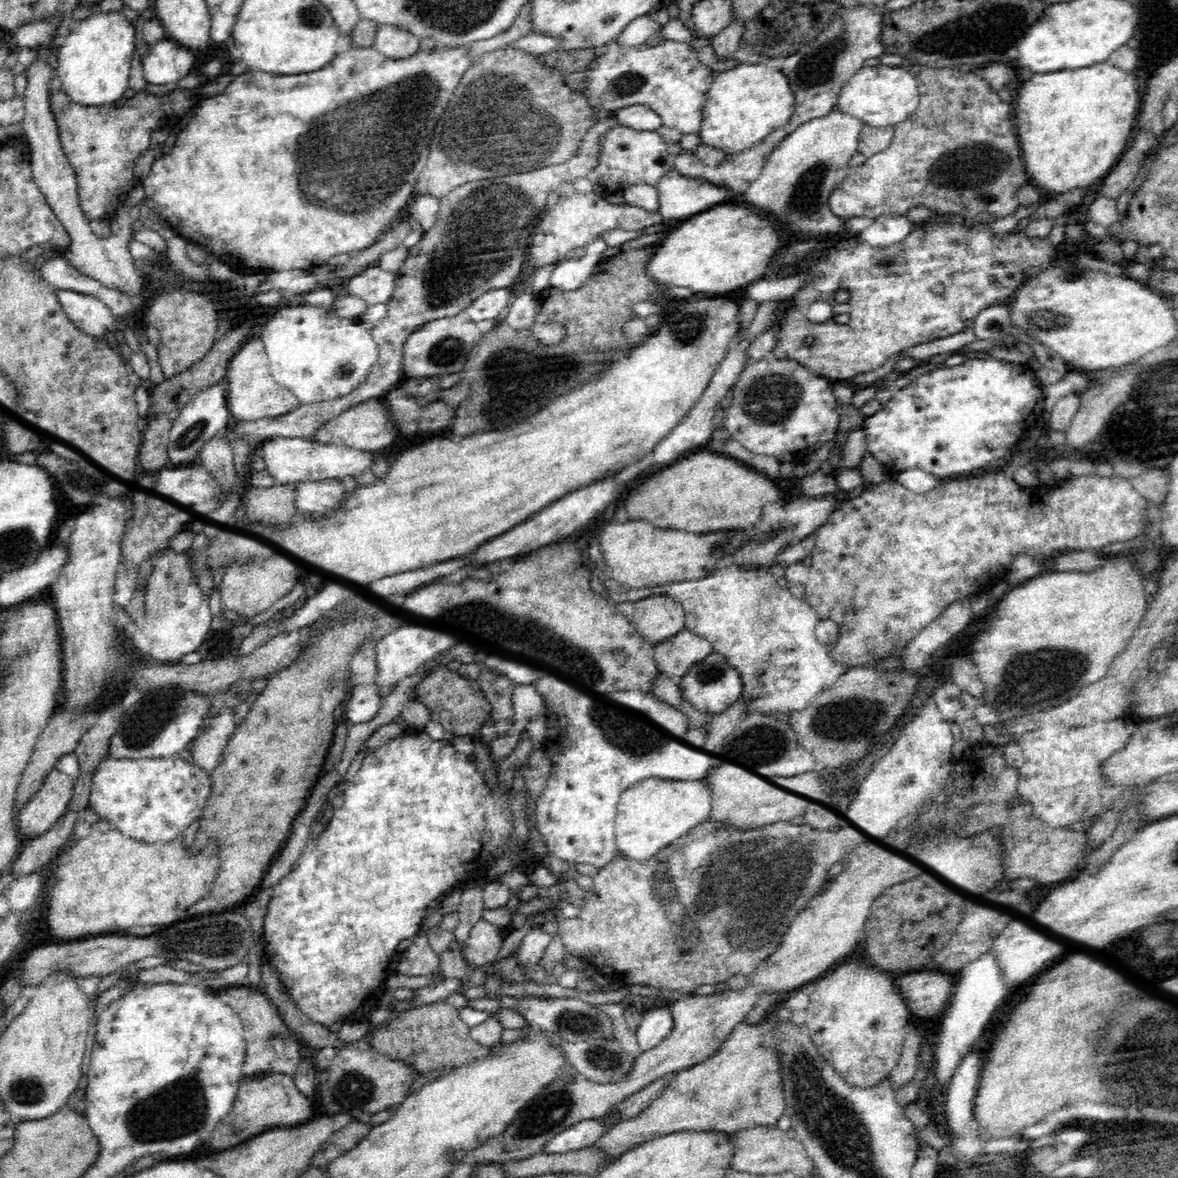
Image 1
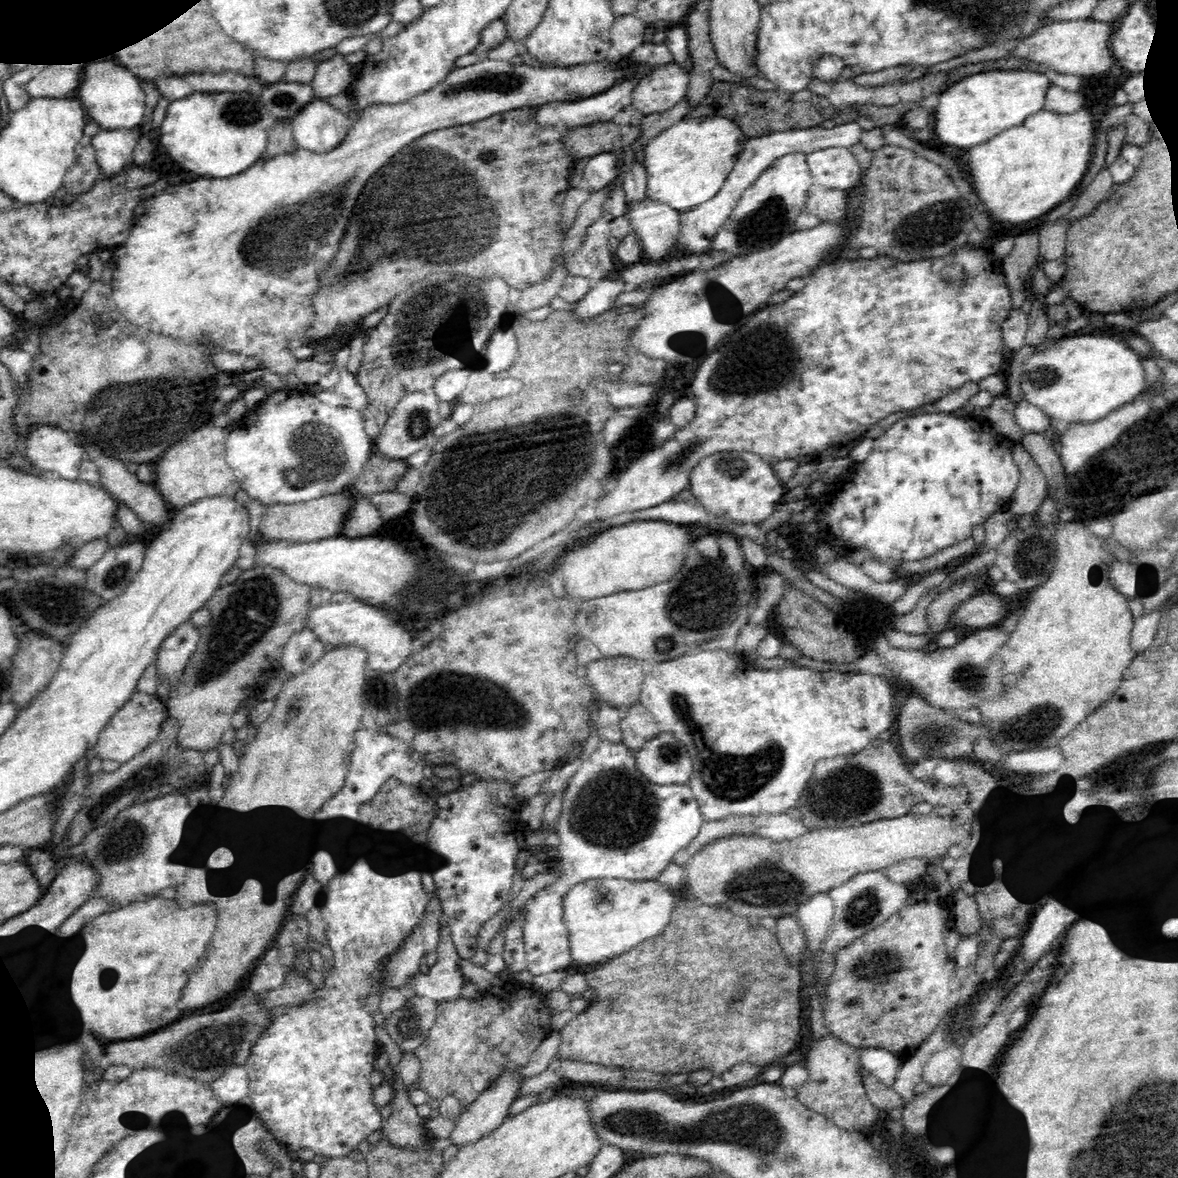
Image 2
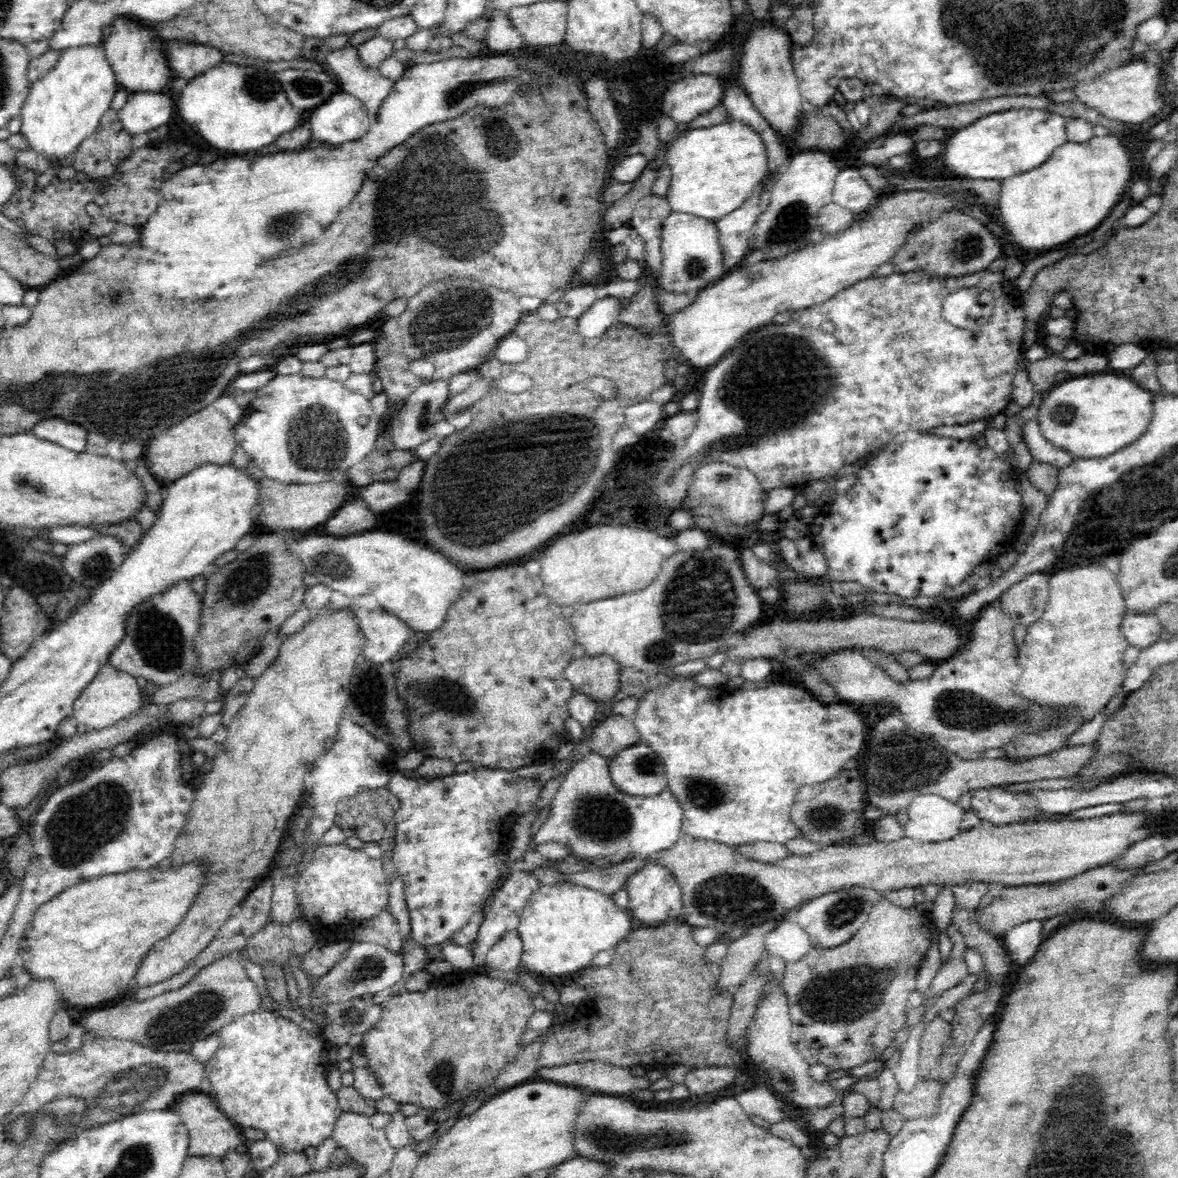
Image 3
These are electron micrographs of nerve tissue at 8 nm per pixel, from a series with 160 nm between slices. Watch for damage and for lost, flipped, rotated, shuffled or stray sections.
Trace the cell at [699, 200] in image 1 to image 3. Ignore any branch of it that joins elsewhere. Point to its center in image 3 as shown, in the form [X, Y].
[604, 313]

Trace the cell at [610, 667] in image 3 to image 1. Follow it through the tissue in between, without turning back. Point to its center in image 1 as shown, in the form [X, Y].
[657, 618]

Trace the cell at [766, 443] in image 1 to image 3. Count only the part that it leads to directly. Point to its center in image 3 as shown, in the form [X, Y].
[736, 491]

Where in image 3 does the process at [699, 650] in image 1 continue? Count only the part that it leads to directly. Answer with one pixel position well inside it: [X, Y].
[614, 733]

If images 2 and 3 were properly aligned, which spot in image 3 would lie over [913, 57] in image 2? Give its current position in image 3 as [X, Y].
[940, 83]

